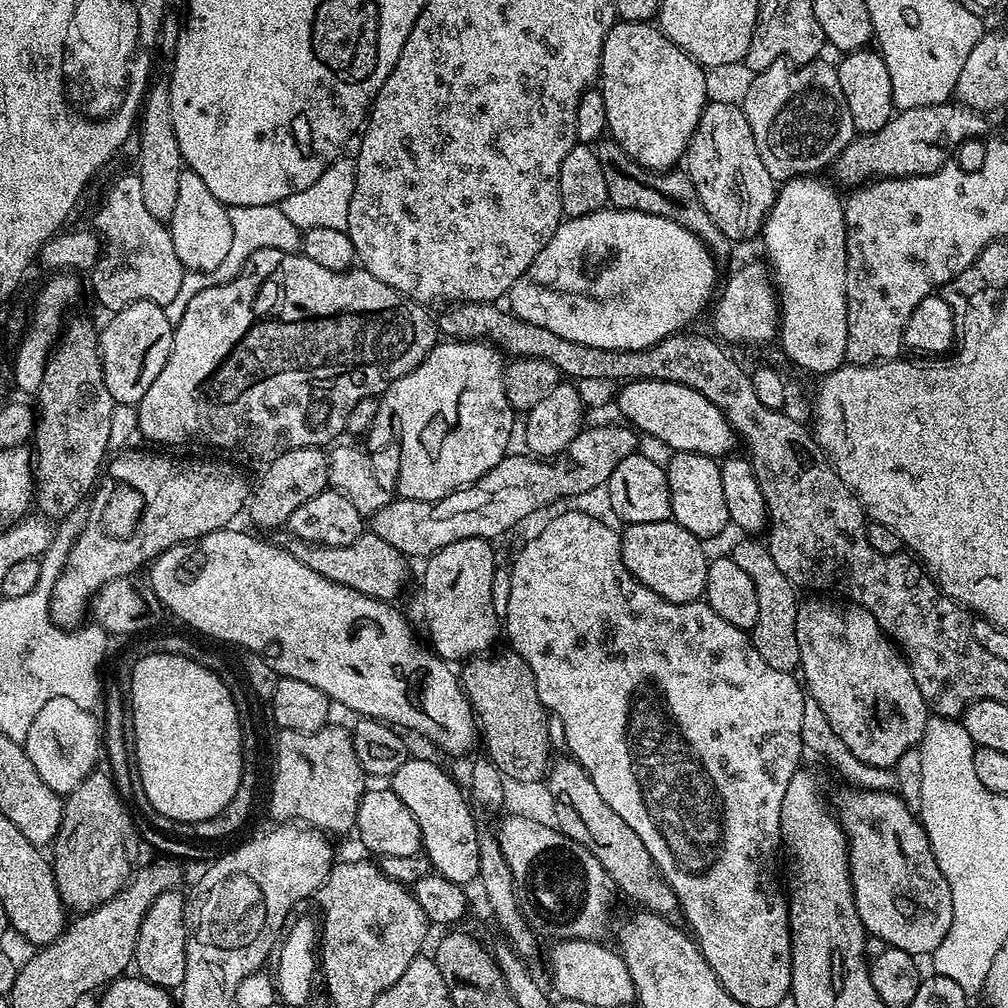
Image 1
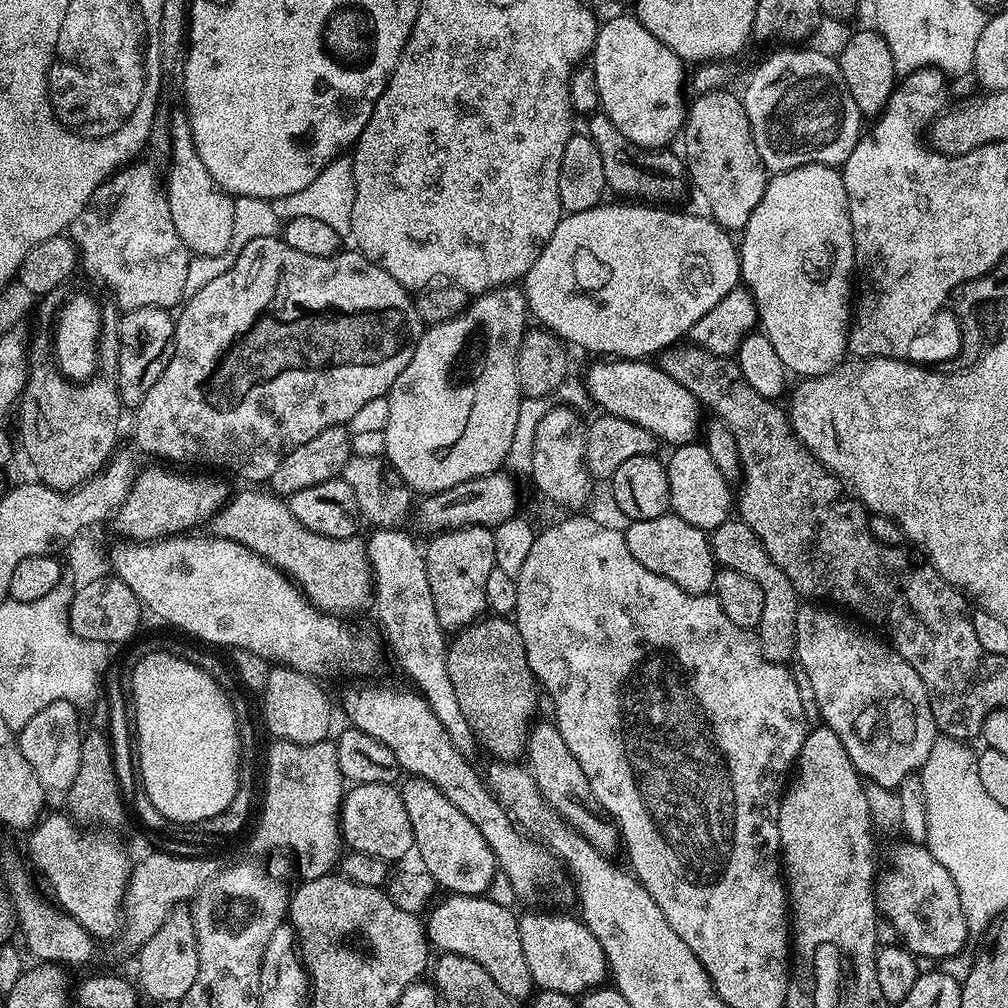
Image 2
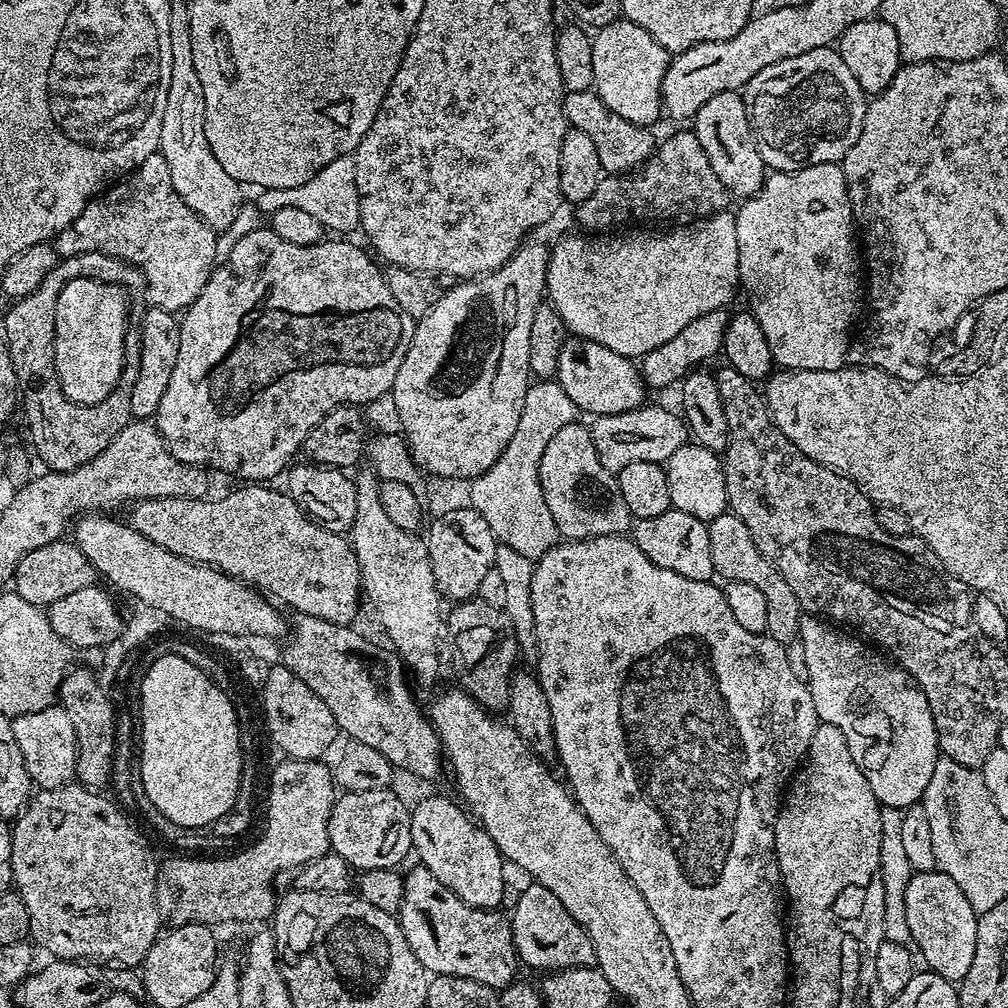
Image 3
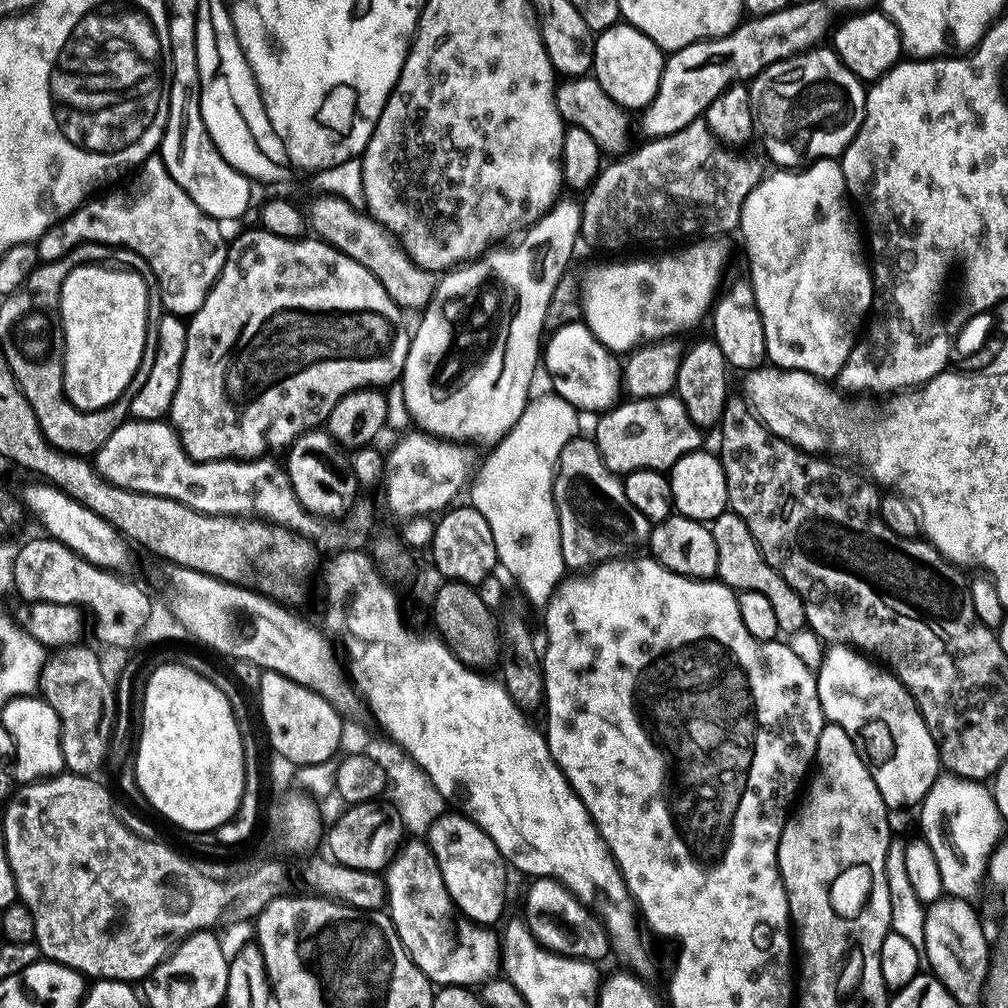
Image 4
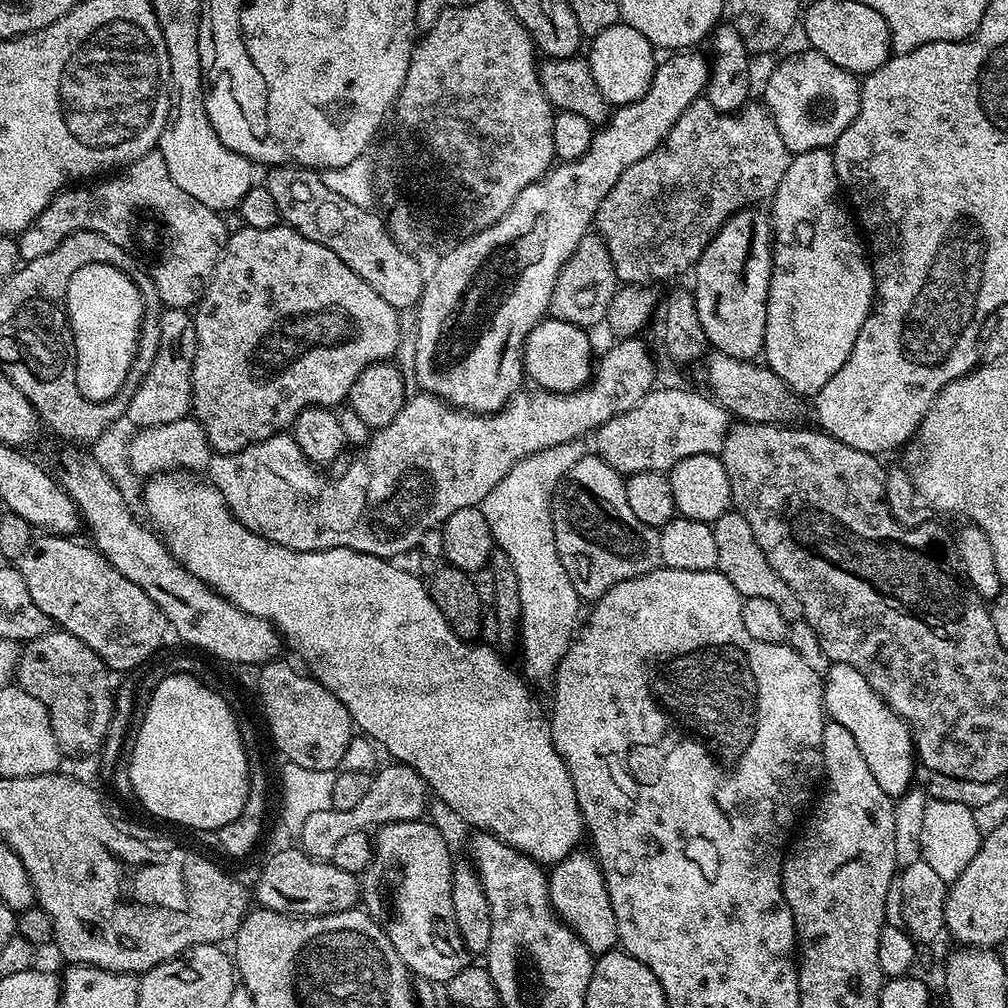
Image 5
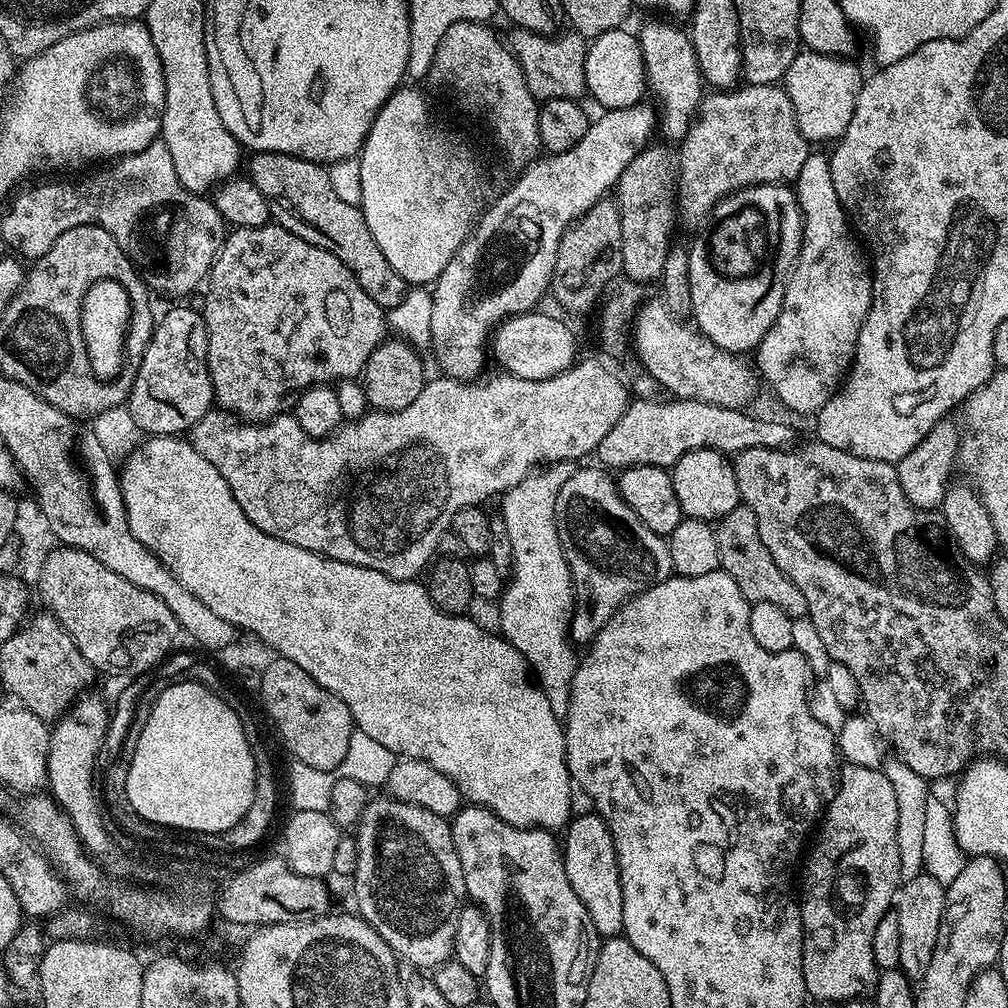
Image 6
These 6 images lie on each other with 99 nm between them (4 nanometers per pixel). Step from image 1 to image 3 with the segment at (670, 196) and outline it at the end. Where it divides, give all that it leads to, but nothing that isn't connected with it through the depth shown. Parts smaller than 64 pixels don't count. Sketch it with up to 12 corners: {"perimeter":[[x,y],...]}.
{"perimeter":[[594,90],[569,92],[564,116],[608,174],[635,172],[658,136],[626,122]]}

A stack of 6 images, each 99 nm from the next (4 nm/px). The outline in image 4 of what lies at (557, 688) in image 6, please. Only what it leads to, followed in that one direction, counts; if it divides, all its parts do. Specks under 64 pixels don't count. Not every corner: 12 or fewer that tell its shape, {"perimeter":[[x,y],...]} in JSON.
{"perimeter":[[545,390],[489,451],[471,507],[543,609],[566,576],[552,482],[581,435]]}

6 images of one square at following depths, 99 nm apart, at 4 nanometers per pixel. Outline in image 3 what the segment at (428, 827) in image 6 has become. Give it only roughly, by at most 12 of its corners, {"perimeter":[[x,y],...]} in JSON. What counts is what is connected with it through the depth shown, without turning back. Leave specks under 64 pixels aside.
{"perimeter":[[430,870],[404,876],[398,919],[430,974],[517,979],[512,925]]}

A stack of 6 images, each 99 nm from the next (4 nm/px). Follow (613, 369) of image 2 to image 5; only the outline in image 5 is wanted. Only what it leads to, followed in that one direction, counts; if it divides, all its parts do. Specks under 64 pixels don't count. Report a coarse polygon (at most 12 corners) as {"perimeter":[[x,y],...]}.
{"perimeter":[[545,318],[524,342],[524,370],[545,392],[592,379],[579,324]]}

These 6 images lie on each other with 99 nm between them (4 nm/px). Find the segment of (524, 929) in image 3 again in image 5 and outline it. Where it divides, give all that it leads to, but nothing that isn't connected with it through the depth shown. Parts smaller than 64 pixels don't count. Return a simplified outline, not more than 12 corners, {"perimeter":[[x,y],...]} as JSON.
{"perimeter":[[577,850],[551,865],[553,912],[592,953],[617,947],[599,862]]}

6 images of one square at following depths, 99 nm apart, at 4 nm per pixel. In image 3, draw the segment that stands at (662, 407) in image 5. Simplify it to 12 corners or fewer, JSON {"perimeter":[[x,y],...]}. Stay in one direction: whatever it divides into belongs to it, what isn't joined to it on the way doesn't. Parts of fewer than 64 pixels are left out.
{"perimeter":[[641,406],[591,421],[602,466],[663,465],[688,425]]}

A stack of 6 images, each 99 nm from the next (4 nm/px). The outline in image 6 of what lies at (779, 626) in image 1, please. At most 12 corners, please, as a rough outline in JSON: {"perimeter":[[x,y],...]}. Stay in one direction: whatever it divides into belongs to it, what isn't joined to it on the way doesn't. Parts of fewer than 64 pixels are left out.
{"perimeter":[[754,510],[715,525],[720,568],[748,599],[807,617],[806,598],[770,558]]}

